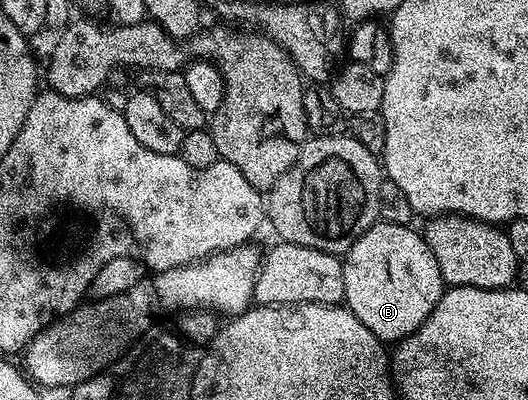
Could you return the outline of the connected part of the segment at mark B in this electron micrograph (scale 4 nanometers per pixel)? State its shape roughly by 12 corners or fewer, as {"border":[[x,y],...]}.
{"border":[[378,221],[343,255],[344,306],[385,345],[441,300],[412,226]]}

